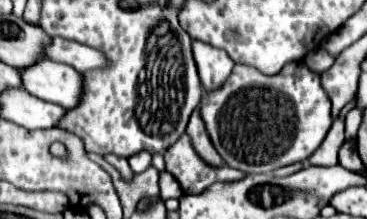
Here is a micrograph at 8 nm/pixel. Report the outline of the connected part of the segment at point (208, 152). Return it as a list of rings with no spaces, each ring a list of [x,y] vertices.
[[[200,107],[194,109],[186,133],[190,135],[192,145],[196,147],[196,151],[198,151],[204,159],[208,159],[208,163],[222,163],[222,157],[218,155],[218,151],[214,149],[214,145],[212,145],[208,133],[206,133],[204,121],[202,121],[202,117],[200,117]]]

